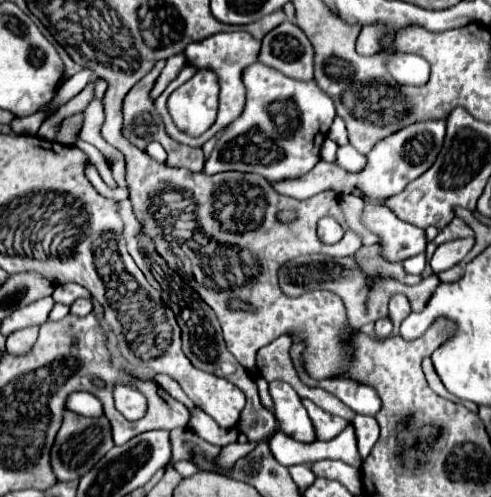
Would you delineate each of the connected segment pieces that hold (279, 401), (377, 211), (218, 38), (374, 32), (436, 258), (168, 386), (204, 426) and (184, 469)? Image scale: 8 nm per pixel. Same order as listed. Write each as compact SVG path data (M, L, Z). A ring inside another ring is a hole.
M273 381L269 383L269 393L275 401L275 417L281 425L281 431L301 443L313 443L313 423L295 389L285 381Z
M367 203L363 223L369 231L381 237L383 253L389 261L409 259L417 253L423 253L427 247L427 235L423 229L397 219L383 205Z
M247 31L215 33L215 35L211 35L211 37L203 39L203 41L191 43L191 45L185 49L185 55L187 55L187 59L189 59L189 65L187 65L187 67L177 75L177 79L171 81L169 87L155 99L155 105L157 105L159 113L163 115L167 133L169 133L175 141L179 141L179 143L185 143L185 145L191 145L191 147L201 147L201 145L203 145L207 139L211 139L217 131L221 131L221 129L225 129L229 123L233 123L233 121L241 115L241 111L243 111L243 107L245 107L245 87L241 85L241 69L245 69L247 65L251 65L253 61L257 61L259 49L261 49L261 41L257 41L255 37L251 37ZM197 67L217 67L219 85L221 85L221 95L219 95L219 115L217 115L217 121L215 121L203 135L191 137L191 135L187 135L187 133L181 133L181 131L173 125L173 119L171 119L171 115L169 115L165 103L167 103L167 97L169 97L179 85L183 85L183 83L195 73Z
M373 23L361 29L357 37L357 53L359 55L375 55L381 47L381 39L387 33L385 23Z
M455 239L439 245L434 252L429 264L435 273L447 271L457 265L473 247L475 239Z
M159 373L159 375L155 375L155 381L157 381L157 383L159 383L159 385L161 385L161 387L171 395L171 397L175 397L177 401L181 401L181 403L187 405L189 409L193 409L195 403L193 403L193 401L183 393L183 389L179 387L179 383L177 383L175 379L171 379L169 375L161 375L161 373Z
M193 409L191 411L191 421L189 421L189 429L193 429L199 437L203 437L205 441L213 443L213 445L219 445L219 447L225 447L229 443L235 443L237 441L237 429L221 429L207 413L203 413L201 409Z
M175 461L173 467L175 467L175 471L177 471L181 477L189 477L189 475L193 475L193 473L199 473L199 467L193 465L191 461Z

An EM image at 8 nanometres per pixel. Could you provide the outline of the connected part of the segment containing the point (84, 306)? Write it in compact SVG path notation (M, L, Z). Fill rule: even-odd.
M77 299L77 301L71 305L71 313L73 313L73 315L79 315L79 317L89 315L91 311L93 311L91 299Z

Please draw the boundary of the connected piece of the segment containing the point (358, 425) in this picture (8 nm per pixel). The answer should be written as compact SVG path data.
M357 415L351 421L353 429L355 429L355 437L357 437L357 449L361 459L365 461L367 455L371 453L377 437L379 437L379 425L375 421L375 417L367 417L367 415Z

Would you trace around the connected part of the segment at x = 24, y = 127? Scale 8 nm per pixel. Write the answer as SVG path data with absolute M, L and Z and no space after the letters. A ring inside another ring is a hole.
M35 113L33 117L15 117L9 125L17 135L37 135L43 121L45 121L45 115Z

